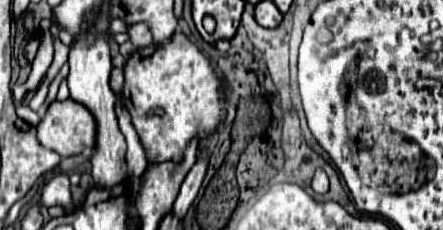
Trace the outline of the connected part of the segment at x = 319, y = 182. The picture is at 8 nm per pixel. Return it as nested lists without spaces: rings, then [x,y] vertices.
[[[317,169],[315,171],[315,177],[313,177],[313,191],[323,195],[329,191],[329,179],[327,179],[327,173],[323,169]]]

